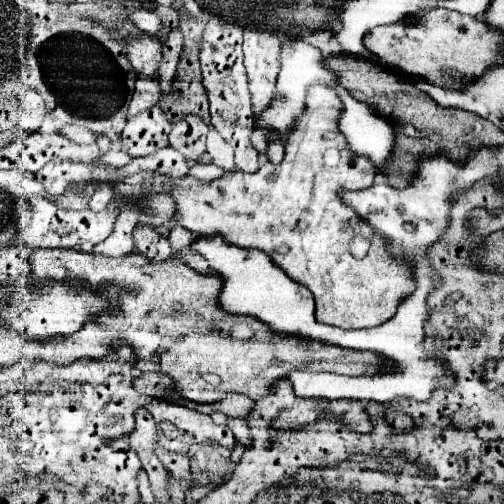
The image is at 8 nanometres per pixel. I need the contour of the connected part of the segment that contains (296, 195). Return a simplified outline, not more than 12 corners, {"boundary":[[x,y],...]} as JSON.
{"boundary":[[331,85],[285,157],[203,183],[113,177],[119,211],[169,193],[197,237],[259,249],[341,329],[415,289],[337,197],[373,185]]}

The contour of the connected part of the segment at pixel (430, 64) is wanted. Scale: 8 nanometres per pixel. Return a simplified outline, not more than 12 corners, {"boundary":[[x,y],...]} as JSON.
{"boundary":[[443,7],[375,27],[381,63],[461,87],[503,63],[499,31]]}

